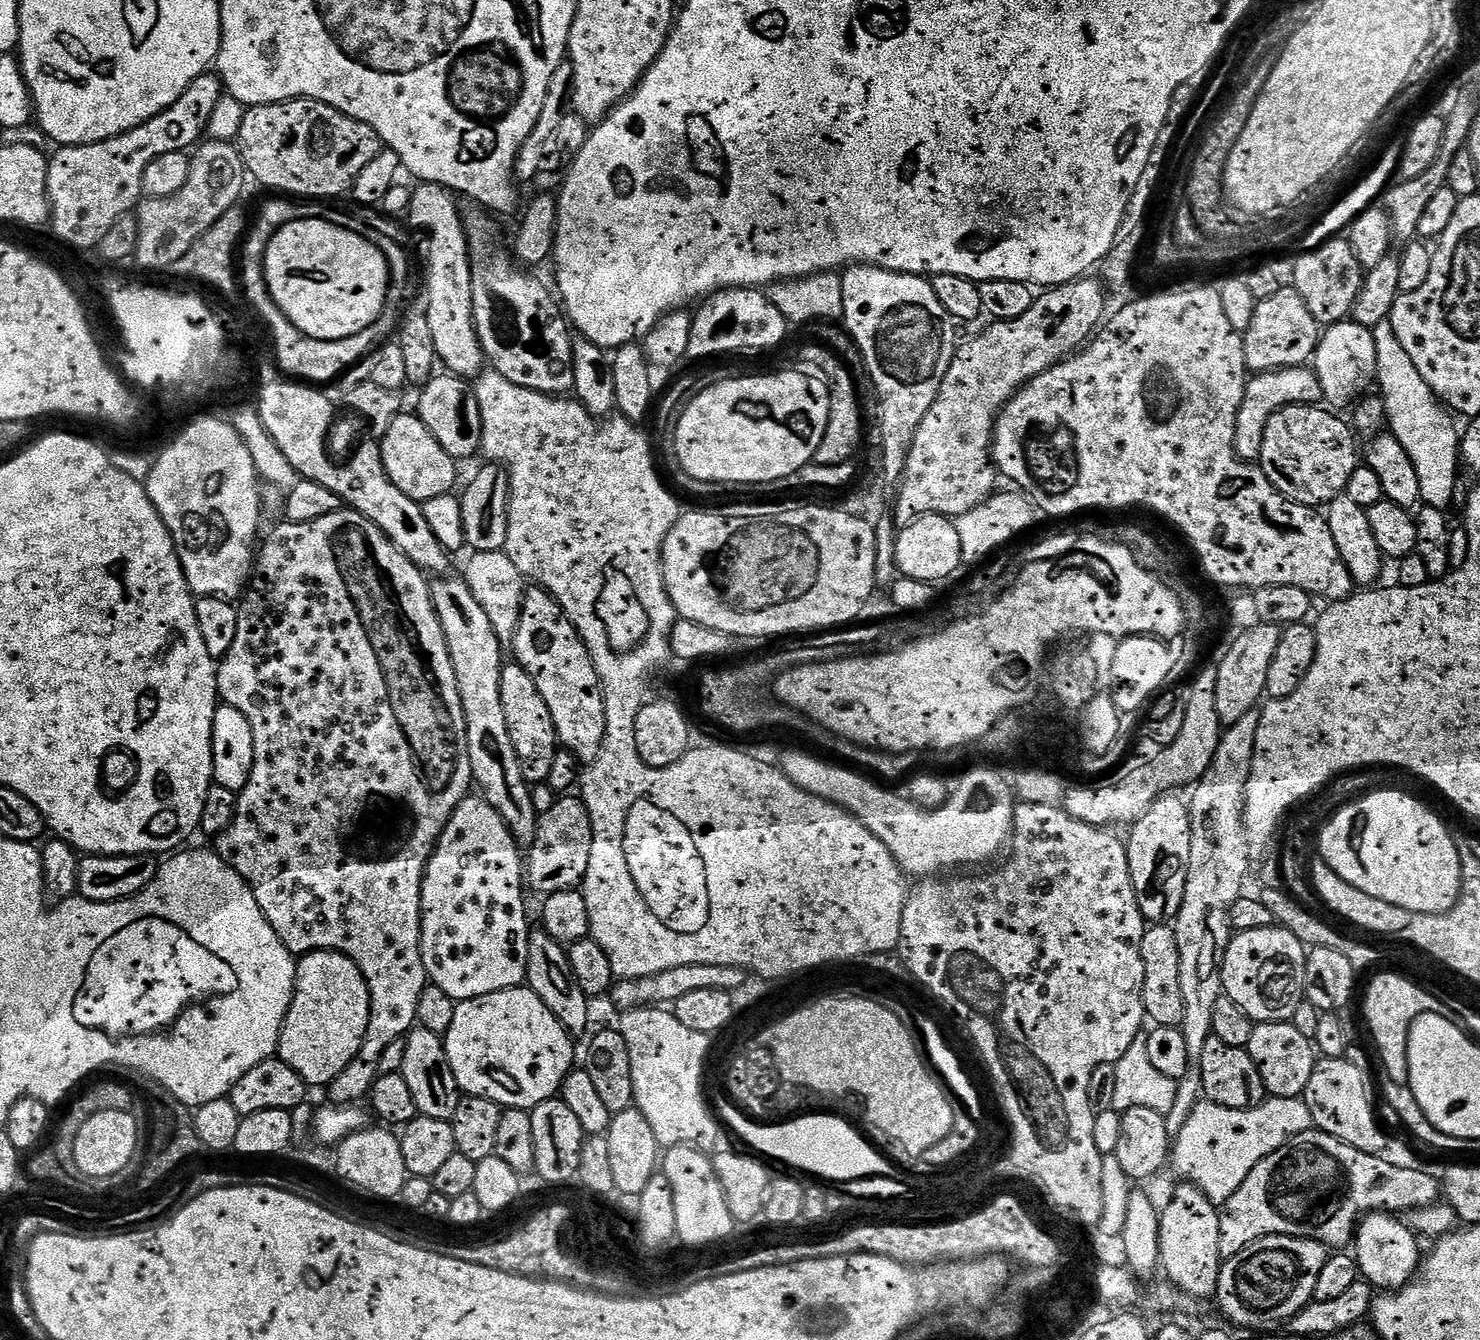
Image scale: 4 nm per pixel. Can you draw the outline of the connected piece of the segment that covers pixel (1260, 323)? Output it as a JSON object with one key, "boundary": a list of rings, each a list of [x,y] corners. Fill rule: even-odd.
{"boundary":[[[1291,287],[1278,290],[1278,294],[1259,301],[1250,326],[1242,335],[1249,373],[1259,374],[1307,365],[1315,357],[1316,347],[1320,344],[1322,326],[1314,314],[1310,314],[1306,302],[1297,294],[1295,287]]]}

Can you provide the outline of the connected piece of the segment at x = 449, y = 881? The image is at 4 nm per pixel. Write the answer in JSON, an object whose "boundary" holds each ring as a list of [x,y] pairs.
{"boundary":[[[465,796],[444,828],[424,871],[420,895],[420,949],[429,981],[446,990],[446,994],[457,1002],[521,987],[528,975],[530,931],[524,892],[526,862],[521,847],[483,796]]]}

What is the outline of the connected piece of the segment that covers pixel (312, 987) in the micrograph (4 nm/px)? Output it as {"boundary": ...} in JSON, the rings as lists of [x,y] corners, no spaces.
{"boundary":[[[310,952],[299,957],[296,966],[296,989],[280,1031],[278,1058],[286,1062],[290,1070],[298,1070],[300,1077],[313,1089],[323,1089],[332,1084],[346,1066],[350,1066],[364,1045],[369,1022],[370,990],[366,986],[366,978],[362,978],[362,970],[358,970],[358,966],[354,966],[354,962],[341,952]]]}

